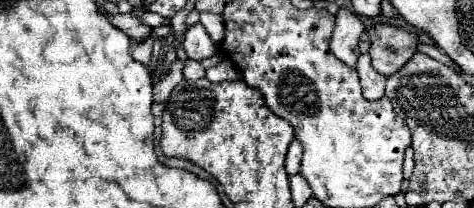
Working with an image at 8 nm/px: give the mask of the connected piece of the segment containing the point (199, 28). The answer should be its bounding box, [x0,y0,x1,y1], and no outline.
[183,23,217,61]

